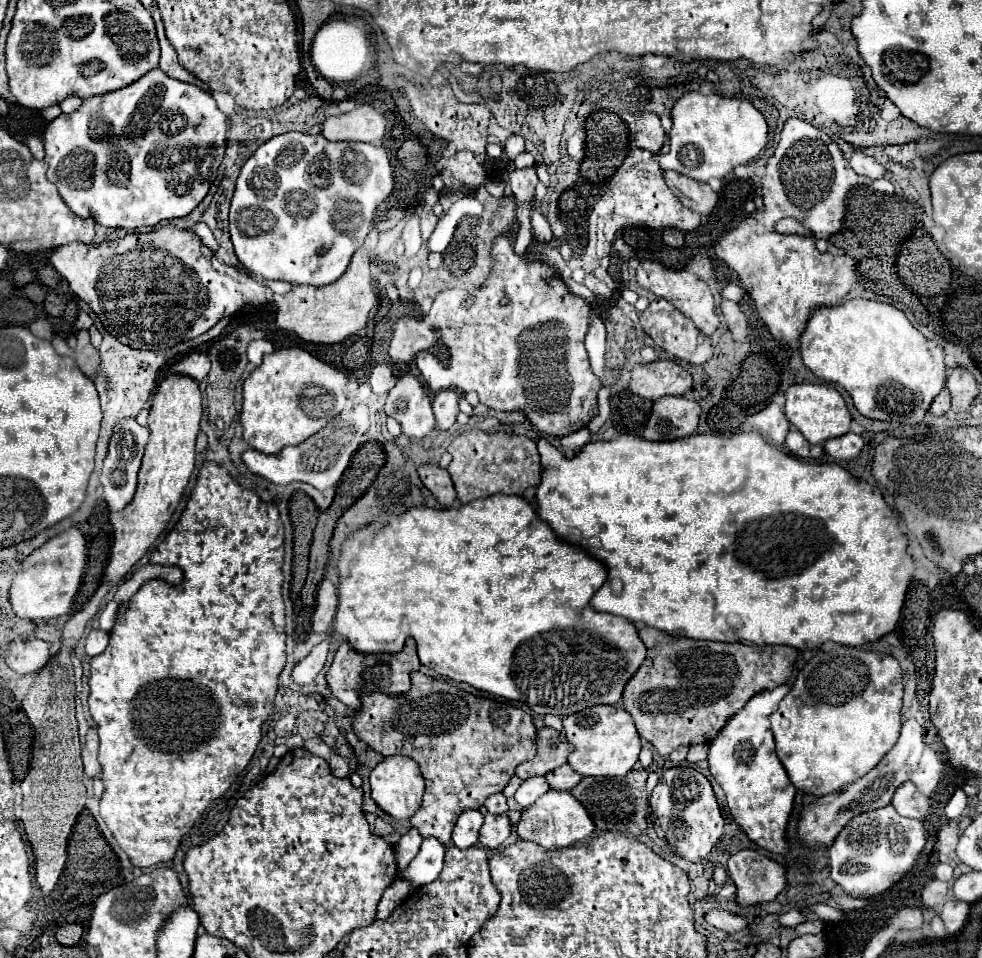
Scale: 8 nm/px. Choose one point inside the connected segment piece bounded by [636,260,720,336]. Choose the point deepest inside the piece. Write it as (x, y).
(692, 296)

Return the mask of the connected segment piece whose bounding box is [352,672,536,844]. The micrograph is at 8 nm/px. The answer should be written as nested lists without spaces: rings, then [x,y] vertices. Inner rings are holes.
[[[414,672],[410,678],[412,688],[406,694],[362,694],[362,706],[354,712],[352,730],[374,752],[382,756],[408,756],[420,766],[420,772],[426,780],[426,792],[422,806],[410,818],[412,828],[416,828],[422,834],[422,838],[432,836],[442,844],[448,844],[460,812],[468,808],[478,810],[488,796],[502,792],[506,788],[518,764],[532,760],[536,756],[536,728],[532,724],[532,718],[524,710],[514,708],[510,704],[468,694],[446,680],[438,680],[422,672]]]

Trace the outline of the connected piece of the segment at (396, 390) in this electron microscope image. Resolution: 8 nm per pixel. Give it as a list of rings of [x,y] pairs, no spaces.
[[[410,374],[390,390],[384,412],[402,426],[402,434],[408,438],[424,438],[434,428],[432,400],[424,384]]]

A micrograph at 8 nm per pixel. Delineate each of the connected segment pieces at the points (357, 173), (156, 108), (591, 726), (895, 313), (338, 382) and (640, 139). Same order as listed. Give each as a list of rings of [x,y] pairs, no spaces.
[[[286,132],[286,134],[274,136],[248,158],[248,162],[242,166],[242,172],[238,176],[236,192],[234,192],[232,206],[230,206],[230,238],[234,244],[234,252],[240,260],[240,264],[246,266],[246,270],[260,274],[264,280],[286,280],[290,284],[310,284],[310,286],[332,284],[344,274],[344,270],[350,264],[352,254],[364,244],[368,228],[374,222],[376,208],[380,202],[384,202],[384,198],[392,192],[392,188],[394,188],[392,166],[390,166],[390,160],[386,156],[386,150],[382,146],[362,144],[362,142],[330,142],[320,134],[308,136],[308,134],[300,134],[300,132]]]
[[[160,68],[144,74],[140,80],[136,80],[134,84],[120,88],[112,94],[102,94],[102,96],[94,96],[94,98],[86,98],[82,102],[82,106],[72,112],[72,114],[60,114],[56,120],[52,120],[46,126],[46,164],[48,164],[48,180],[58,188],[62,200],[66,202],[66,206],[80,218],[92,218],[96,220],[96,224],[102,224],[106,228],[124,228],[128,232],[134,232],[138,228],[144,226],[156,226],[162,220],[172,220],[172,218],[184,218],[188,216],[208,194],[212,182],[216,180],[216,170],[224,158],[224,150],[226,150],[226,114],[220,112],[220,108],[216,106],[216,100],[212,98],[210,92],[204,92],[202,88],[194,86],[194,84],[186,84],[180,80],[174,80],[170,76],[166,76]]]
[[[596,706],[580,714],[564,718],[564,734],[574,746],[574,752],[568,756],[568,764],[580,776],[604,776],[604,778],[622,778],[638,762],[642,750],[640,736],[634,728],[632,716],[624,708],[616,706]]]
[[[846,300],[832,308],[820,308],[812,314],[800,338],[800,352],[804,364],[822,380],[842,386],[854,400],[856,410],[872,420],[902,422],[904,426],[918,426],[932,400],[944,390],[946,364],[944,350],[924,338],[898,308],[874,300]]]
[[[276,350],[244,380],[244,404],[240,414],[244,440],[262,454],[278,454],[284,446],[298,446],[334,418],[328,414],[330,410],[342,412],[346,404],[344,386],[346,376],[342,372],[314,358],[306,350]]]
[[[642,114],[636,120],[636,146],[638,148],[658,154],[664,140],[666,140],[666,132],[656,114]]]

